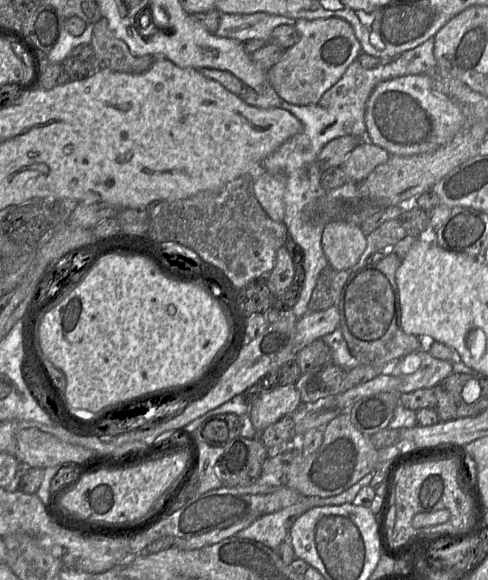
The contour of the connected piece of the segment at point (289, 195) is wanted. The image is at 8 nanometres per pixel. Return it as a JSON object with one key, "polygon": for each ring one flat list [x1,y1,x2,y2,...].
{"polygon":[[430,38,421,45,405,51,398,55,391,63,388,65,376,67,373,69,363,68,358,61,354,61,345,71,340,80,334,84,329,90,327,90,321,99,314,104,299,106,286,102,280,98,274,89,269,84,269,81,266,82,265,88,261,92,257,92,252,88,246,88,246,93,241,97,247,104,266,109,266,108,280,108,286,110,293,114,302,124,302,130,296,135,292,136,286,142,284,142,278,149,276,149,271,155,266,157,262,161,262,168,266,172,270,173,280,173,283,174,286,178,286,188,284,193,284,205,285,205,285,216,283,223,285,224,289,238,291,238,297,245,299,245,304,252,304,283,300,292,300,297,294,307,291,309,291,313,300,318,308,312,308,304,315,288,317,278,321,271,327,266,328,261,322,250,322,227,317,227,315,224,311,223,305,214,305,207,312,201,318,199,326,193,326,191,321,187,320,177,322,171,316,165,315,161,319,155,322,148,331,140,342,137,342,135,352,134,357,137,361,137,365,142,371,142,367,140,367,131,365,125,365,108,366,103,375,89,375,87,384,81,388,81,394,78,408,76,408,75,428,75,430,72,435,69,437,66,435,57,434,57,434,39]]}

